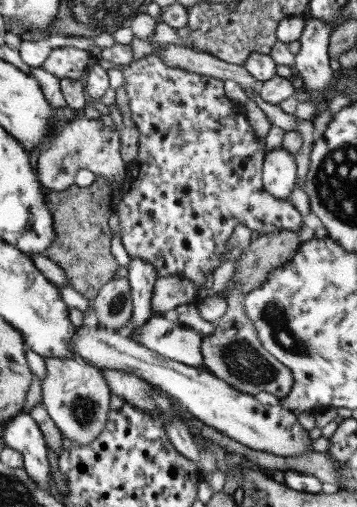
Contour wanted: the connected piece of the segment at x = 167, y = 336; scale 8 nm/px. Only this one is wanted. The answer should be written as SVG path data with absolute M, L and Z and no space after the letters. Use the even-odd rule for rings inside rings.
M154 315L141 327L129 323L120 333L166 358L202 368L200 345L203 338L192 327L180 322L168 322L163 316Z

